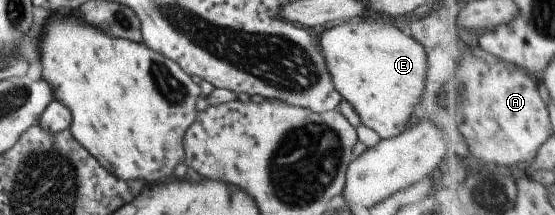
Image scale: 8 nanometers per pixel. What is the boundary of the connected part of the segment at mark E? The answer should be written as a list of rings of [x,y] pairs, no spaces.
[[[367,17],[325,26],[318,35],[318,48],[325,60],[332,86],[354,109],[360,123],[375,131],[381,140],[391,139],[399,134],[407,117],[414,112],[424,86],[427,51],[423,46],[411,36],[405,36],[391,23]]]

